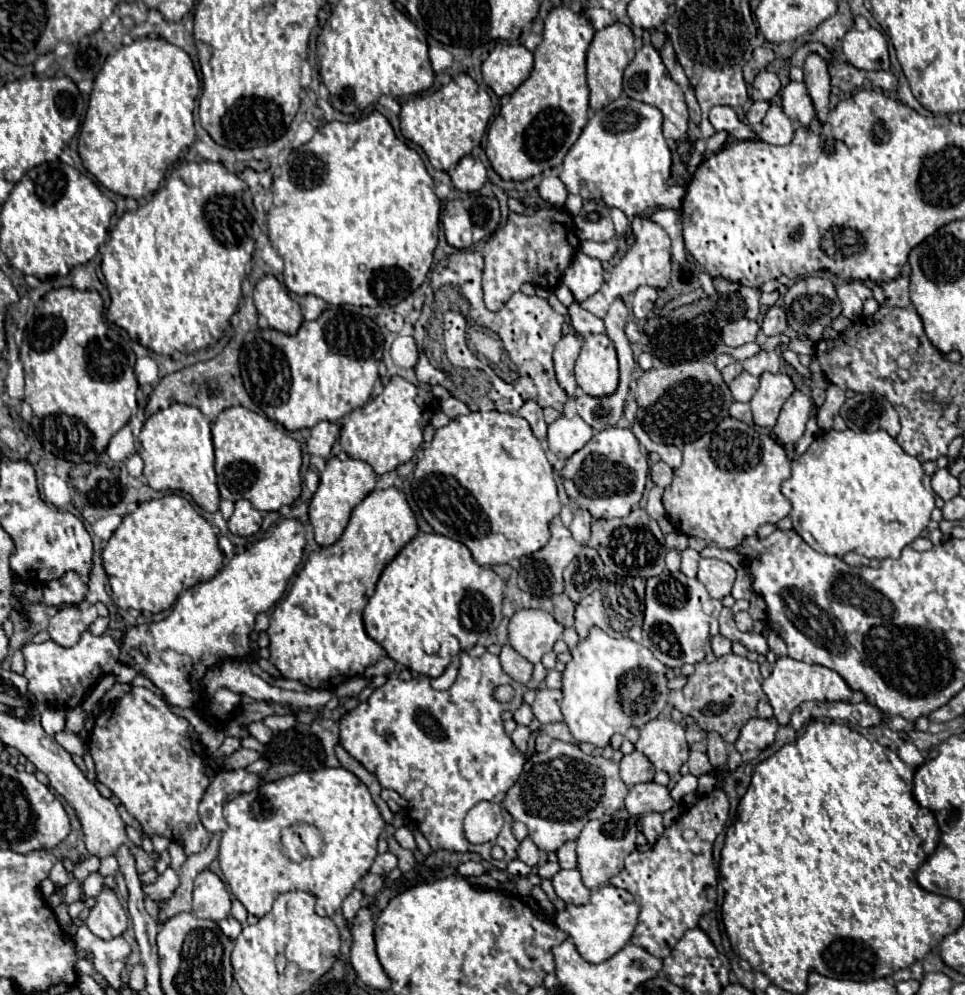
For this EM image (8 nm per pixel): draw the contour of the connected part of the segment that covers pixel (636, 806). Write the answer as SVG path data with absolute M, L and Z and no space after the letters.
M656 782L636 784L630 788L626 796L626 810L632 816L644 816L648 814L648 810L662 814L672 806L674 806L674 800L670 798L670 790Z

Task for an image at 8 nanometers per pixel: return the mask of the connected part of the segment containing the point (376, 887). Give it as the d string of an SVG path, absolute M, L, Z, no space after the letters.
M366 874L364 878L362 878L362 882L360 882L360 890L366 894L366 896L376 896L378 892L380 892L380 888L382 888L382 878L380 876L376 876L376 874Z

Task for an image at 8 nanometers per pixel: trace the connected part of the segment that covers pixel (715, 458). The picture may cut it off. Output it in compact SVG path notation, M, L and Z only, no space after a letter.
M728 416L712 434L704 434L696 442L684 446L682 466L674 468L674 480L668 488L664 488L662 504L678 532L702 538L708 546L736 548L744 538L756 534L762 524L776 524L790 514L792 504L780 492L782 482L788 480L790 475L790 460L782 446L778 446L766 432Z

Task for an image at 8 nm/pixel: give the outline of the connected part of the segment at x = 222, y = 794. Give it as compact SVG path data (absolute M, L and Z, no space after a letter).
M220 770L212 778L204 798L200 802L198 814L208 832L224 832L228 828L222 808L228 800L238 794L252 792L260 786L260 776L250 774L246 770Z

